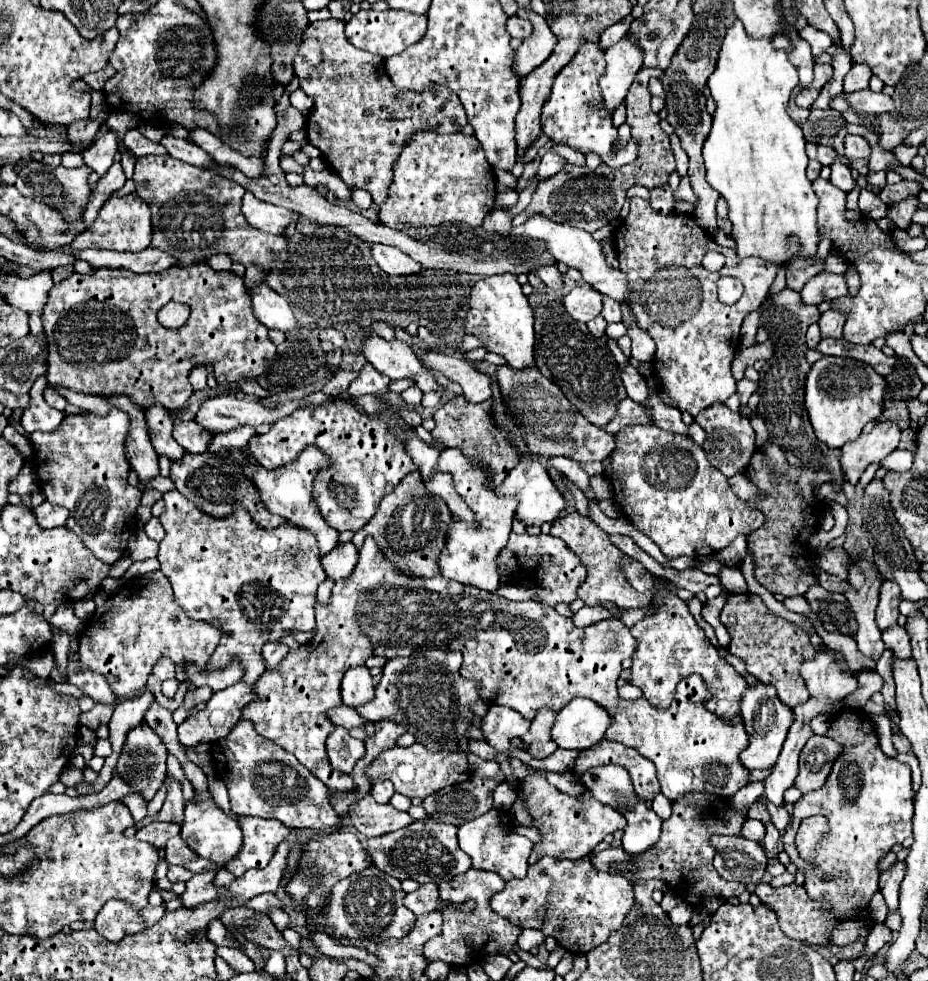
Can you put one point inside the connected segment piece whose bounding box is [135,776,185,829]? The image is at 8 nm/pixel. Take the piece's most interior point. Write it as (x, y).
(172, 811)

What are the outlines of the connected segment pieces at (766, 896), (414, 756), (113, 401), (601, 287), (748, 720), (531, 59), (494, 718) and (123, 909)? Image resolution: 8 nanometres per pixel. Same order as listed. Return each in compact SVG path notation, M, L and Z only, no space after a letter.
M759 882L757 888L755 888L755 894L761 898L763 904L769 904L777 912L779 926L781 926L783 932L787 932L789 938L795 938L795 940L801 940L801 942L807 942L807 944L815 944L815 946L825 946L839 960L847 960L847 962L851 962L851 960L855 960L855 958L859 958L863 954L865 940L869 936L869 928L865 928L863 934L855 942L851 942L847 946L837 946L835 942L831 942L831 932L839 924L839 920L835 920L835 916L827 916L827 912L823 912L823 904L819 904L819 900L811 900L803 886L789 884L789 886L773 888L771 884Z
M415 742L409 748L389 748L387 752L381 752L369 768L365 768L365 774L369 776L369 782L383 782L391 780L395 784L395 792L407 796L407 798L427 798L431 792L437 792L445 788L447 784L461 784L463 780L471 778L469 764L467 764L467 754L463 750L455 752L431 752L423 744Z
M107 396L111 406L117 406L119 410L127 412L131 416L131 432L127 434L125 440L125 452L131 468L137 472L141 478L141 488L151 490L145 480L155 478L159 474L159 464L157 464L157 452L151 446L149 432L147 432L147 420L143 408L139 408L135 402L131 402L127 396Z
M535 214L535 216L531 216L525 224L515 226L515 228L513 228L513 234L515 234L515 236L529 236L529 238L543 240L543 242L547 244L547 250L555 256L555 260L567 264L569 268L579 270L587 284L591 284L591 286L597 288L601 294L607 294L607 296L611 296L613 300L617 300L617 302L621 302L621 304L627 304L627 306L631 304L631 290L629 290L629 286L627 286L627 278L623 276L621 270L611 268L611 266L605 262L605 256L603 256L603 252L601 252L601 242L593 240L593 236L591 236L589 232L579 230L579 228L573 228L573 226L569 226L569 224L557 224L557 222L547 220L547 218L541 216L541 214Z
M757 682L755 686L747 686L747 692L743 692L743 700L741 700L741 716L743 716L743 724L745 730L749 734L749 748L741 752L741 762L745 768L755 770L755 768L773 768L777 762L777 756L781 752L781 746L785 742L785 736L789 732L789 726L795 720L795 714L791 708L787 708L775 688L771 688L771 684L763 684Z
M519 8L517 16L527 18L533 24L533 34L529 38L525 38L523 44L519 46L519 50L515 52L515 72L519 76L527 76L537 66L541 66L547 60L547 56L551 56L557 40L543 16L539 16L527 8Z
M491 704L487 714L481 718L481 732L487 744L491 744L497 750L495 762L499 764L507 760L509 740L513 736L523 736L527 728L529 728L529 722L519 712L499 704Z
M109 900L95 918L95 930L109 942L119 942L123 936L143 930L143 926L139 910L133 910L121 900Z

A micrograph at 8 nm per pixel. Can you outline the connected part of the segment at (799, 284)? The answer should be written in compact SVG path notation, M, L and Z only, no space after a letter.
M819 260L819 262L811 264L805 270L789 270L787 272L787 288L795 290L795 292L801 292L801 288L805 286L805 282L823 270L823 264L825 264L825 260Z

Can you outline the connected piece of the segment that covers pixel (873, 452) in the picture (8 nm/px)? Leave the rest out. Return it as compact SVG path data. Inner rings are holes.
M875 422L873 430L869 434L861 434L855 442L849 442L841 448L843 456L841 456L841 464L843 464L843 470L845 470L845 478L851 482L851 484L857 484L863 470L873 464L873 462L881 462L887 454L891 454L897 446L899 446L899 440L901 440L901 428L897 422Z

